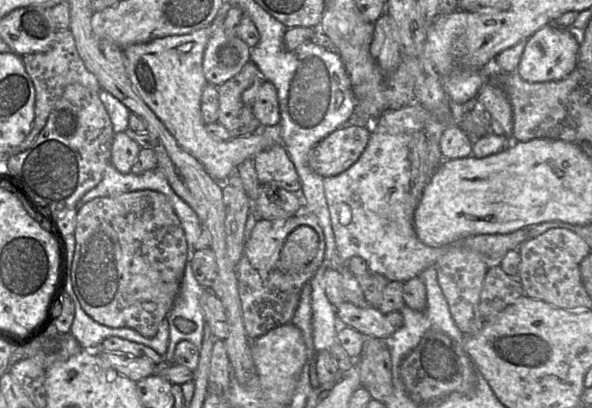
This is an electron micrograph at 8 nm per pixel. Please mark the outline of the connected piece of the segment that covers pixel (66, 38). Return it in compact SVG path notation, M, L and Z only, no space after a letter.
M70 29L57 30L53 46L49 51L24 55L22 61L35 88L35 115L31 131L24 141L16 148L16 153L22 152L30 147L44 128L51 111L68 85L80 84L97 93L100 93L102 90L97 78L87 69L81 59Z

